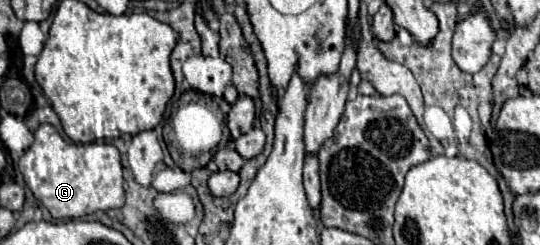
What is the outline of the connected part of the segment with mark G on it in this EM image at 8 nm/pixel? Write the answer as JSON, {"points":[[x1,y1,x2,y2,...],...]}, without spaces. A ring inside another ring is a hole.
{"points":[[41,125,35,131,35,143,19,159,19,169,27,187,33,191,53,219,75,219,99,209,115,209,125,203,123,167,115,145,105,141,88,144,65,141,53,125]]}

